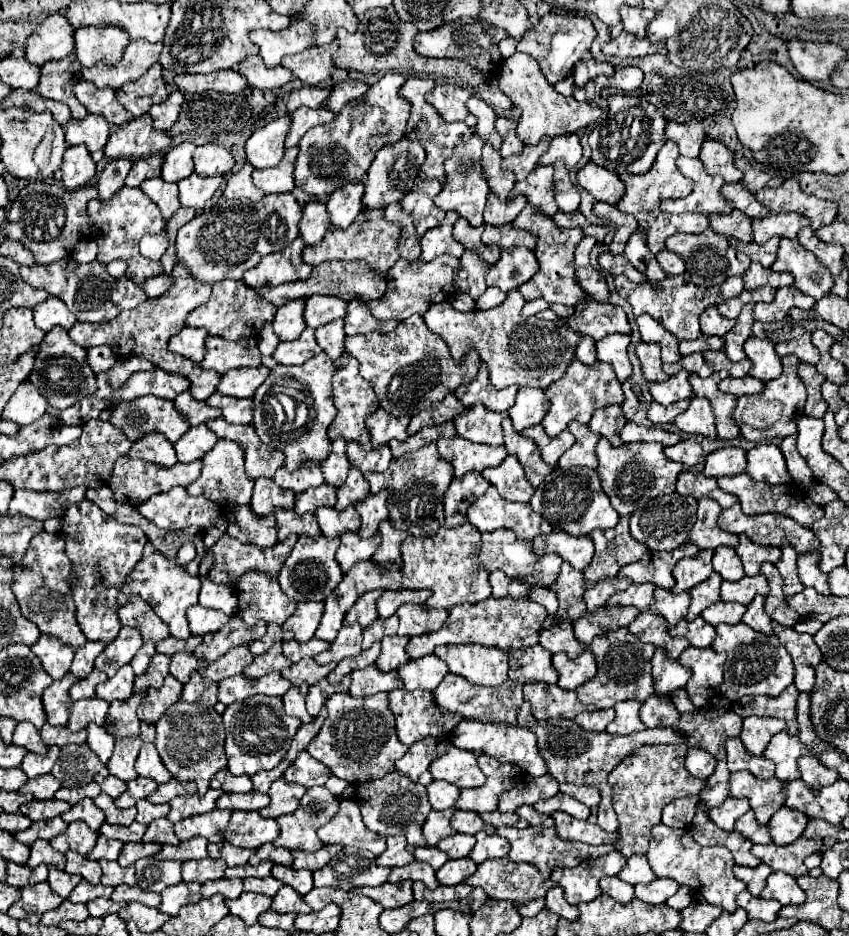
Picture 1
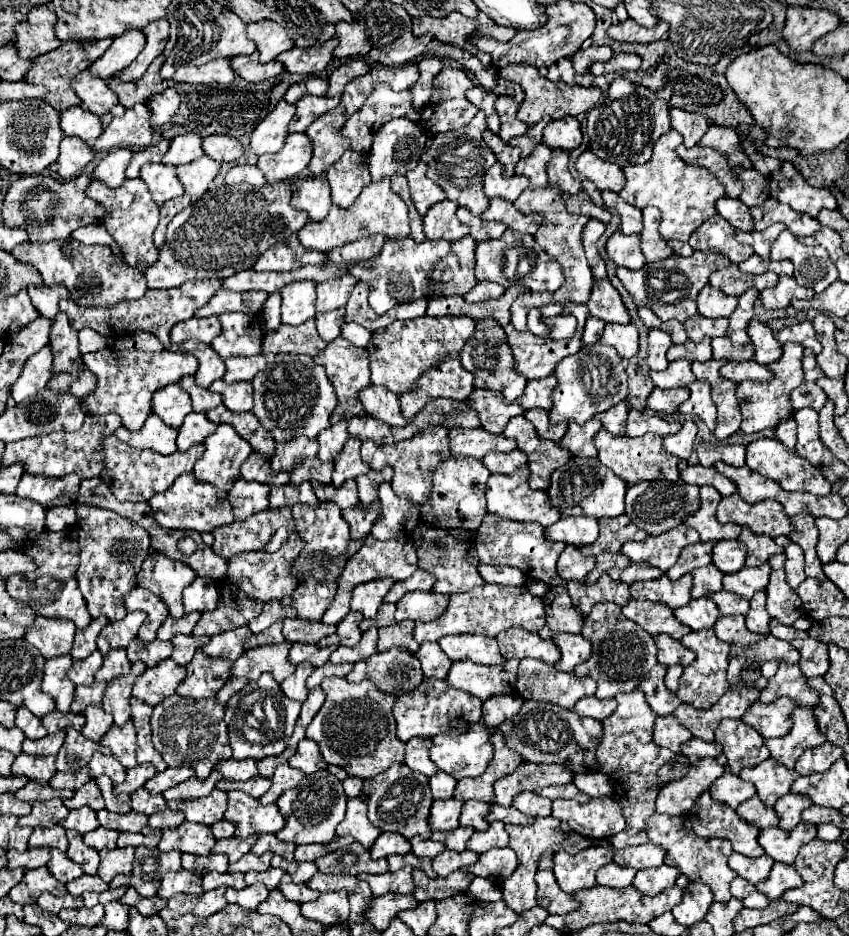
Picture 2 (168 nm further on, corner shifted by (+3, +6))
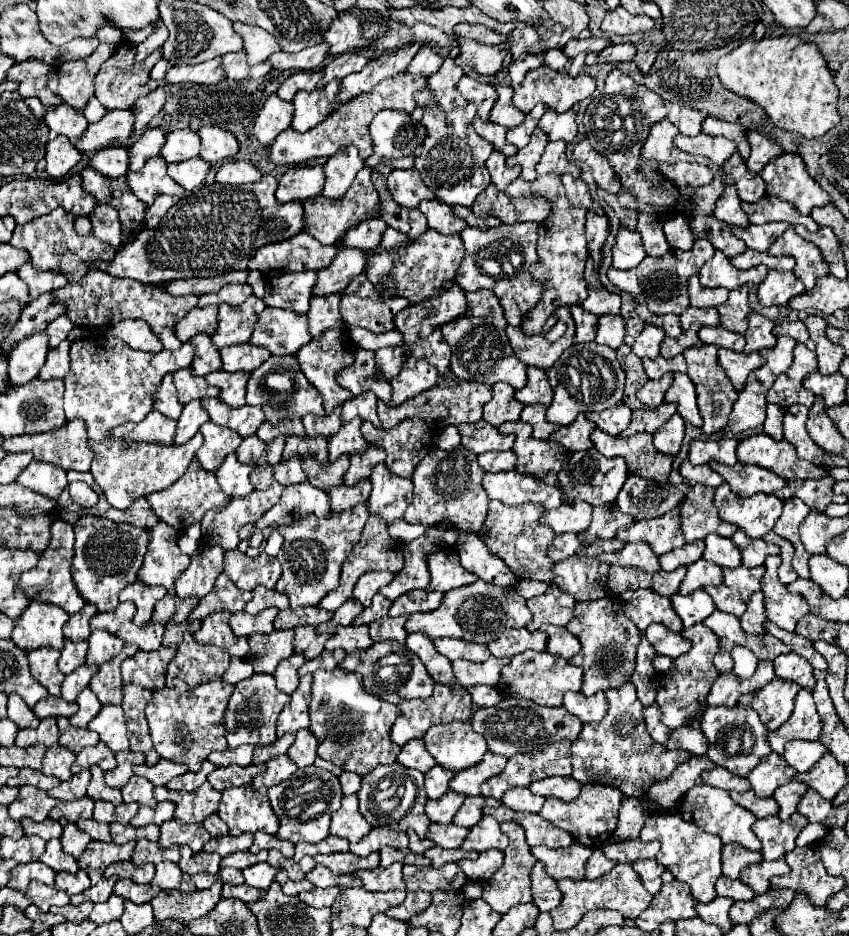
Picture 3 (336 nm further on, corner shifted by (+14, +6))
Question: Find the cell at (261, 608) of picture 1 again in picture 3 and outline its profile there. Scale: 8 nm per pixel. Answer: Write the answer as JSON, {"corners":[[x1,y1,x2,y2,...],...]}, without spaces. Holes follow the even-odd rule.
{"corners":[[239,549,225,551,223,573,243,591,253,591,257,585,273,589,281,577,281,565,275,557,261,553,257,557,249,557]]}

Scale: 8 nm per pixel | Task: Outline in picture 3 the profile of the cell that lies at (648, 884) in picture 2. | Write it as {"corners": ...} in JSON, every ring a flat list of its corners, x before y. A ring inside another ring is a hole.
{"corners":[[643,859,643,861,633,863,633,869,635,869,635,873,639,875,643,887,645,887,651,895,657,895,659,889,661,889,661,875,663,875,665,867,659,865,655,859]]}

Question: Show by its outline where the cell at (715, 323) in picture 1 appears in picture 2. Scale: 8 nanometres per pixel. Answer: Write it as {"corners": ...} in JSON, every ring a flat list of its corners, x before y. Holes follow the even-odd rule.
{"corners":[[706,285,700,291,696,303,698,303,698,313,704,317,730,317,738,305,738,299]]}

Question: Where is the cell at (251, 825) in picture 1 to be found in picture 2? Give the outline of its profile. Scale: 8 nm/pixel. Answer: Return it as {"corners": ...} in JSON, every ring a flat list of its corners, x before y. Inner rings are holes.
{"corners":[[244,791,228,793,228,809,224,813,236,825,236,837,246,839,260,833,278,833,284,829,286,819,280,815,278,805,260,805,258,799]]}

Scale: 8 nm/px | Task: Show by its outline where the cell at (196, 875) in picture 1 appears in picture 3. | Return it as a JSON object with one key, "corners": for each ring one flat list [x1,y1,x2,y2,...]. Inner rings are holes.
{"corners":[[181,845,181,861,179,867,187,875,197,875,203,871,217,873,219,871,219,861,221,857,217,853,205,853,205,851,191,851,187,845]]}

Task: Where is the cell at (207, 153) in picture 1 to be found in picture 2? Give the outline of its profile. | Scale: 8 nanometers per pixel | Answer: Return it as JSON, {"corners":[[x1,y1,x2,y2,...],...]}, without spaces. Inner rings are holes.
{"corners":[[210,135,204,139,204,153,214,161,236,161,244,155,244,145,228,135]]}

